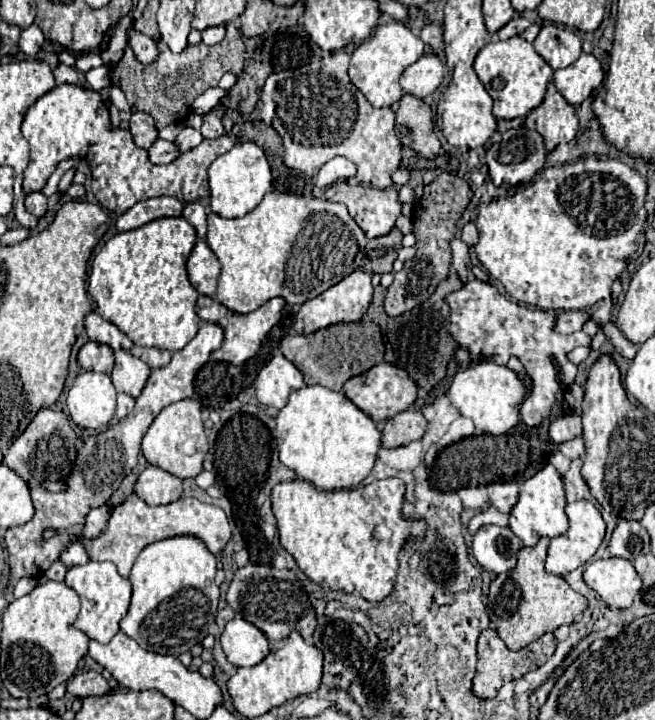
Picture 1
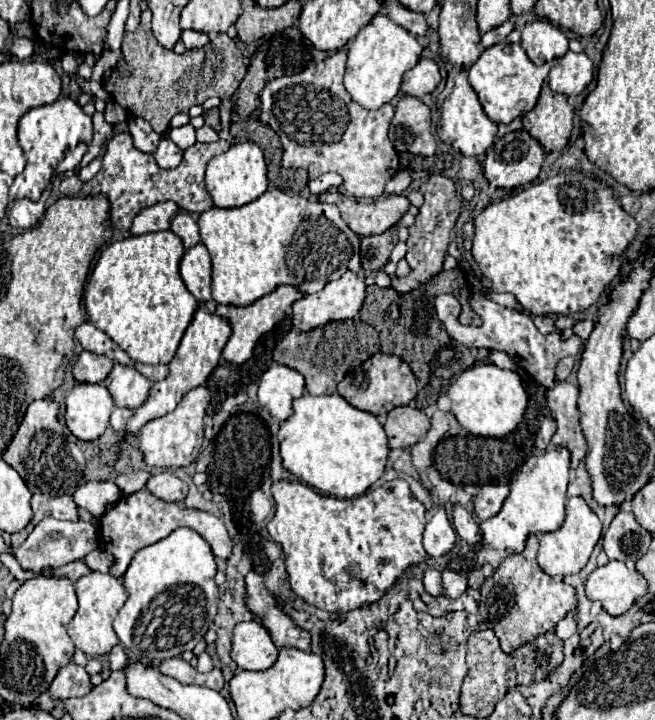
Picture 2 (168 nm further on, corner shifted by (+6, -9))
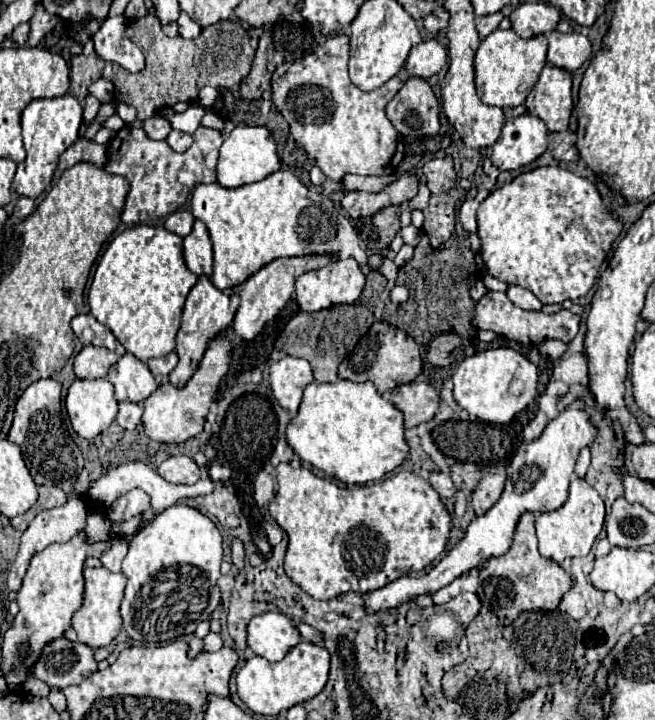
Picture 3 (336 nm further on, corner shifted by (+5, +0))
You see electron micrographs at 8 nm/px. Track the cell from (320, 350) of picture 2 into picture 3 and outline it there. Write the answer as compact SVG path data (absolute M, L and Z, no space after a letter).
M345 305L345 307L329 307L317 313L299 313L295 315L283 329L283 333L275 341L275 349L293 357L307 359L313 369L313 377L317 383L335 383L337 367L347 357L349 351L359 343L359 339L373 325L373 313L361 305Z

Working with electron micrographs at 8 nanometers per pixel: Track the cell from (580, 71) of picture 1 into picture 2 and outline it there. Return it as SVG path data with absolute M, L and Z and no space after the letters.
M566 52L562 58L552 62L548 84L554 92L562 92L566 96L580 94L594 78L592 60L584 52Z

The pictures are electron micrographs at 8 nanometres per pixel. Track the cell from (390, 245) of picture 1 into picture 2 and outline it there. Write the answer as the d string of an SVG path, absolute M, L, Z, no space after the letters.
M392 226L390 230L382 232L382 234L372 234L372 236L362 236L360 242L360 256L362 256L362 268L372 272L372 270L380 270L384 268L384 264L390 258L392 248L396 246L394 238L396 238L398 230L396 226Z

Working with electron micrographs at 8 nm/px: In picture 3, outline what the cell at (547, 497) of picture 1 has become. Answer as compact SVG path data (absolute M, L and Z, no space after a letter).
M575 401L565 411L561 411L555 419L549 421L543 435L531 443L523 443L515 457L511 459L507 467L507 483L501 499L481 517L475 517L465 537L443 555L443 559L421 579L401 577L373 593L367 595L365 609L367 611L381 611L389 607L397 607L409 599L415 599L421 593L435 593L441 587L449 585L453 579L461 577L463 573L469 573L471 569L479 567L483 561L489 561L493 557L501 557L509 551L515 535L515 527L525 511L535 513L547 513L559 509L567 501L567 487L569 487L569 475L575 469L577 455L583 447L587 447L595 439L597 429L589 423L587 413L583 411L583 403Z

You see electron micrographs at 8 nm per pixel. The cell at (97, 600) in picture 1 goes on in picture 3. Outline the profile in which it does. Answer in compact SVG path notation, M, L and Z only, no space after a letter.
M105 567L97 569L85 569L85 595L81 609L73 615L73 629L77 631L77 637L81 643L89 645L91 649L107 647L121 629L121 615L119 615L119 603L123 599L125 589L125 575L123 573L111 573Z

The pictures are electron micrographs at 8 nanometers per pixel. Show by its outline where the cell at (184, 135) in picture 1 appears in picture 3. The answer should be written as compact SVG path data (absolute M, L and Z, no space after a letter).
M189 105L189 109L183 111L183 113L175 113L175 111L169 109L169 107L165 107L165 109L159 111L159 115L165 117L165 119L171 123L173 129L183 131L183 133L189 133L189 135L199 127L199 123L201 123L201 119L203 119L205 113L207 113L207 111L205 111L205 107L201 107L201 105Z

